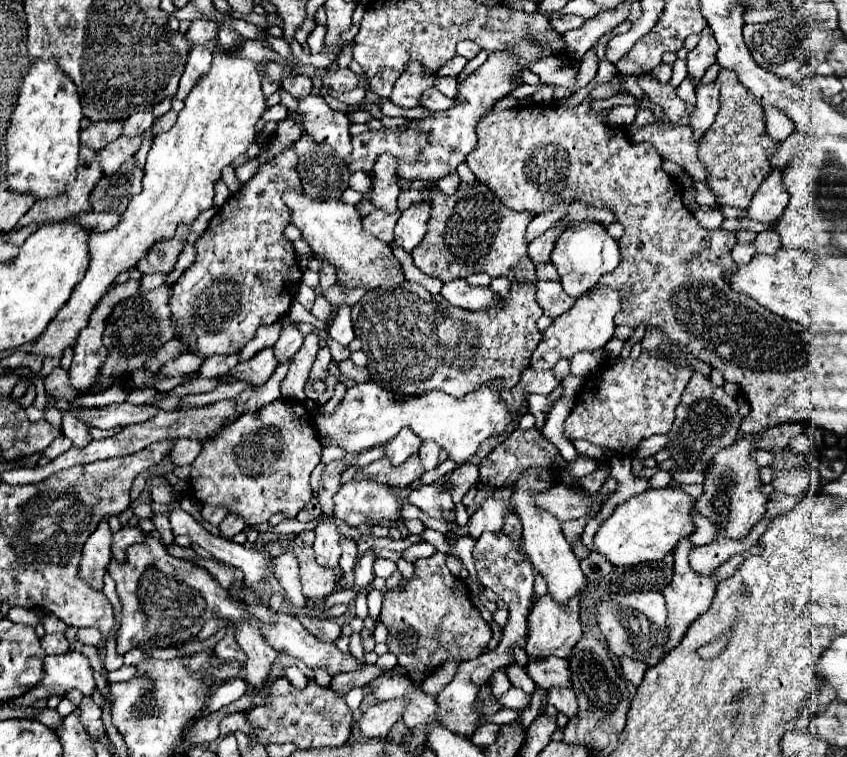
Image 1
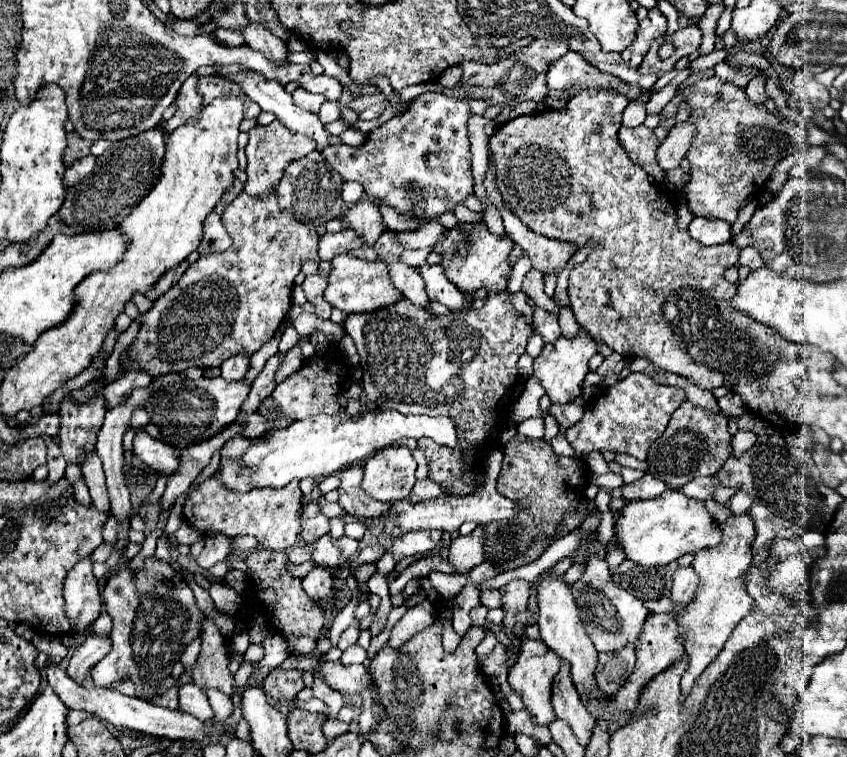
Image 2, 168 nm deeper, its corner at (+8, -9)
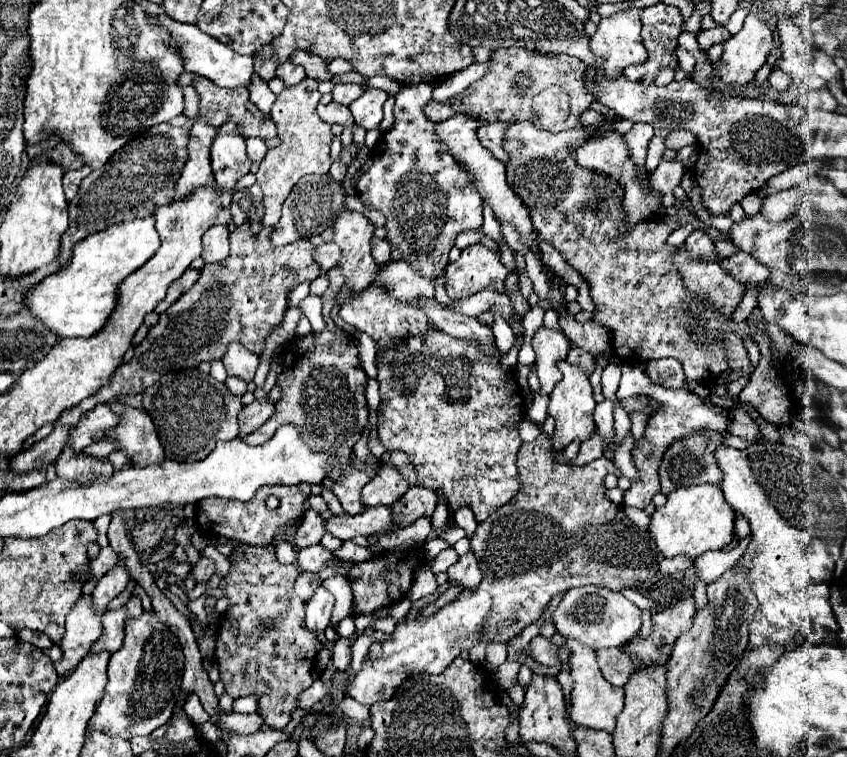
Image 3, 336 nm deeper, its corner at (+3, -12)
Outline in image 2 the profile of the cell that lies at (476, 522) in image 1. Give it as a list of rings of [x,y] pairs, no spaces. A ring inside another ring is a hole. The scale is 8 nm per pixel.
[[[476,527],[470,535],[454,539],[450,545],[448,561],[462,575],[470,573],[472,567],[480,565],[484,561],[484,531]]]

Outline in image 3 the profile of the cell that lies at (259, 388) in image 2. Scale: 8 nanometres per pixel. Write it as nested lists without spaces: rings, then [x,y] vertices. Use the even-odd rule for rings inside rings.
[[[257,398],[249,406],[245,406],[239,414],[239,428],[241,428],[239,434],[249,434],[257,430],[257,426],[261,426],[265,420],[271,418],[273,410],[275,410],[275,402],[271,402],[269,398]]]

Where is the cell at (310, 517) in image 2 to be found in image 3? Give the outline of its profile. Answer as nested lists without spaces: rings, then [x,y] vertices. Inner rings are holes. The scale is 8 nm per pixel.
[[[307,510],[303,516],[303,522],[295,532],[293,542],[297,548],[309,548],[313,544],[319,544],[323,534],[325,534],[325,520],[315,510]]]

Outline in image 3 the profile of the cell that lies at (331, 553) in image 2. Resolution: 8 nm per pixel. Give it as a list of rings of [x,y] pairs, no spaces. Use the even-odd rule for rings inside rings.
[[[317,544],[317,546],[309,546],[299,550],[299,558],[297,558],[297,566],[301,570],[309,570],[309,572],[321,572],[323,568],[327,568],[327,562],[333,560],[333,552],[329,552],[325,546]]]

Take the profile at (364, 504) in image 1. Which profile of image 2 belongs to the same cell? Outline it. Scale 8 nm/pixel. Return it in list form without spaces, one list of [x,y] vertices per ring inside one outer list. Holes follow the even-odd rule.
[[[320,495],[320,497],[318,497],[318,505],[320,505],[320,511],[322,511],[328,519],[338,517],[338,519],[344,521],[344,511],[342,511],[342,507],[340,507],[338,503],[328,503],[328,501]]]

